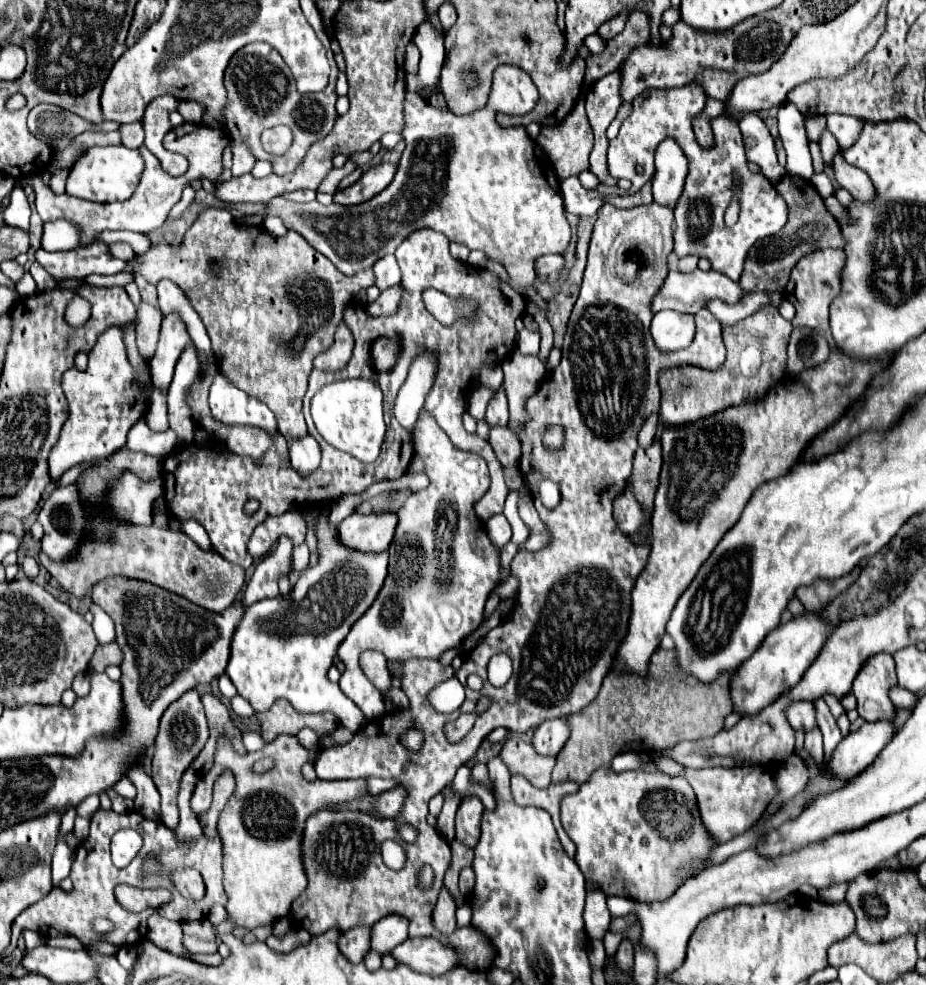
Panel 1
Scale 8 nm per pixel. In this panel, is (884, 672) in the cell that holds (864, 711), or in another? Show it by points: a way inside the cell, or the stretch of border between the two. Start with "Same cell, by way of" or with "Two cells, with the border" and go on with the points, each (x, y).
Same cell, by way of (861, 699)

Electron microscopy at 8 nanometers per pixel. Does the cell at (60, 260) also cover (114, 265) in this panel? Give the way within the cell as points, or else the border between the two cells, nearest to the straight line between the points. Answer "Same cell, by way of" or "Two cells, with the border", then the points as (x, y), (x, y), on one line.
Same cell, by way of (64, 257), (73, 272)

